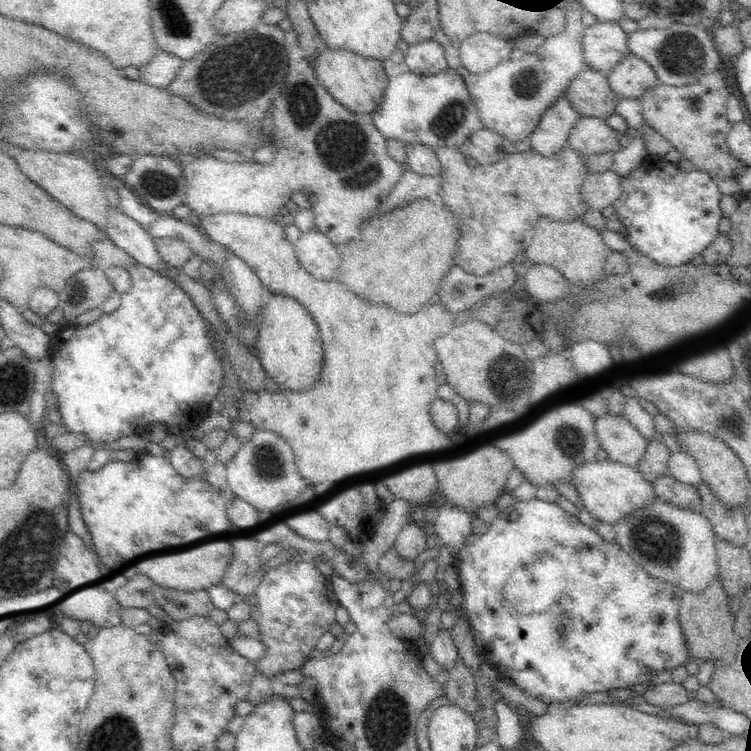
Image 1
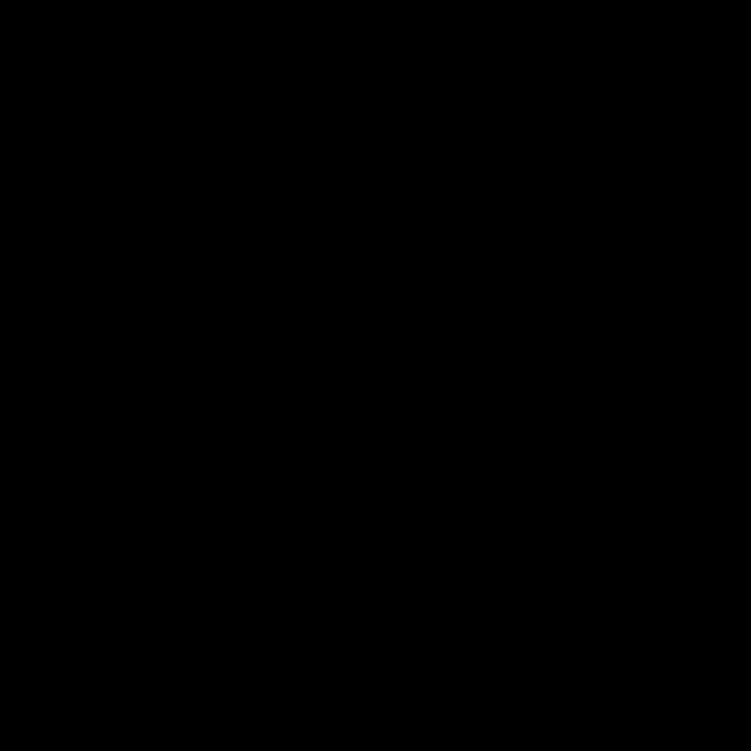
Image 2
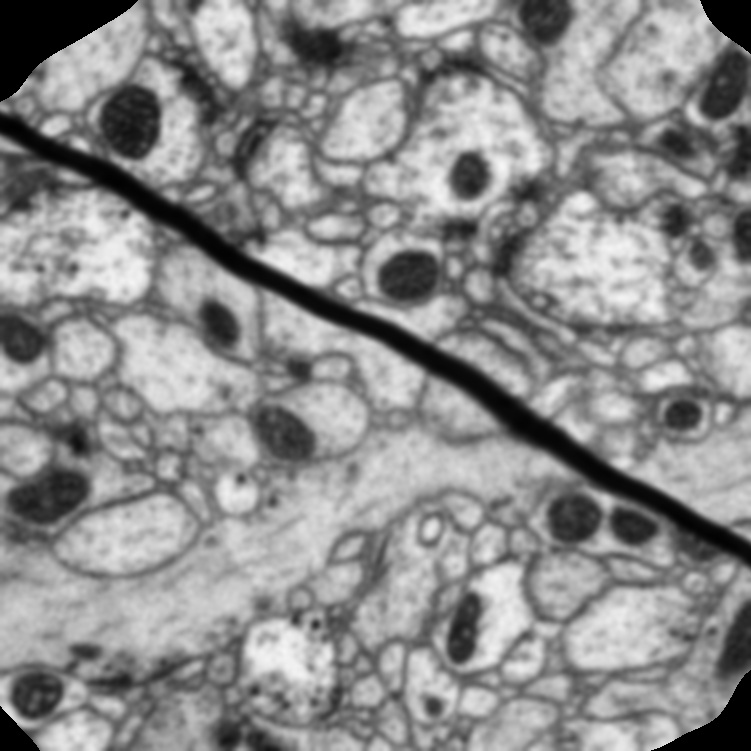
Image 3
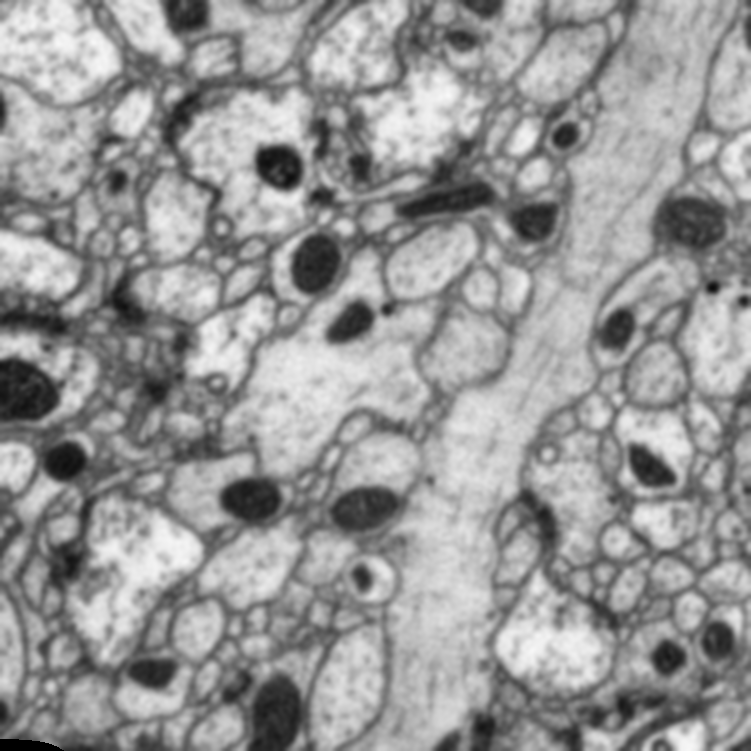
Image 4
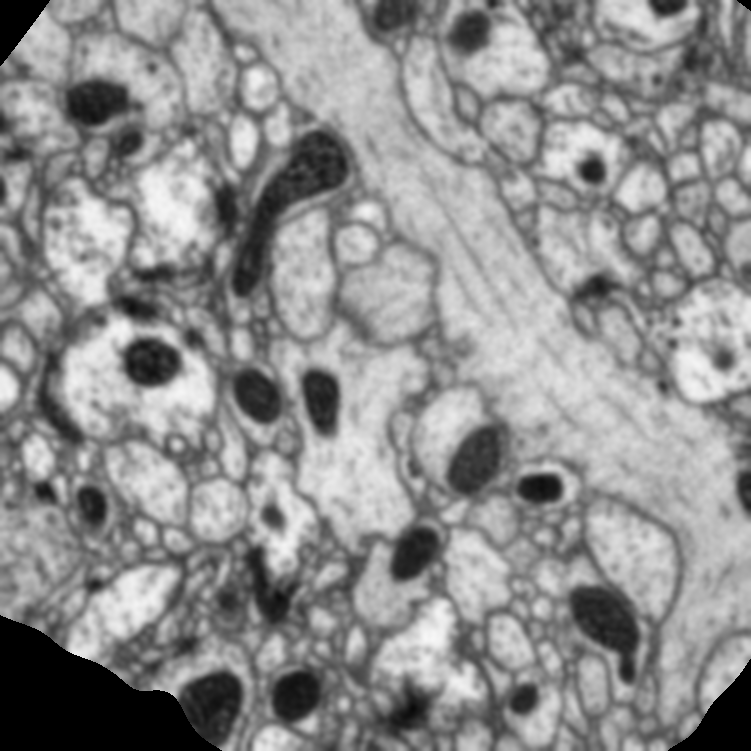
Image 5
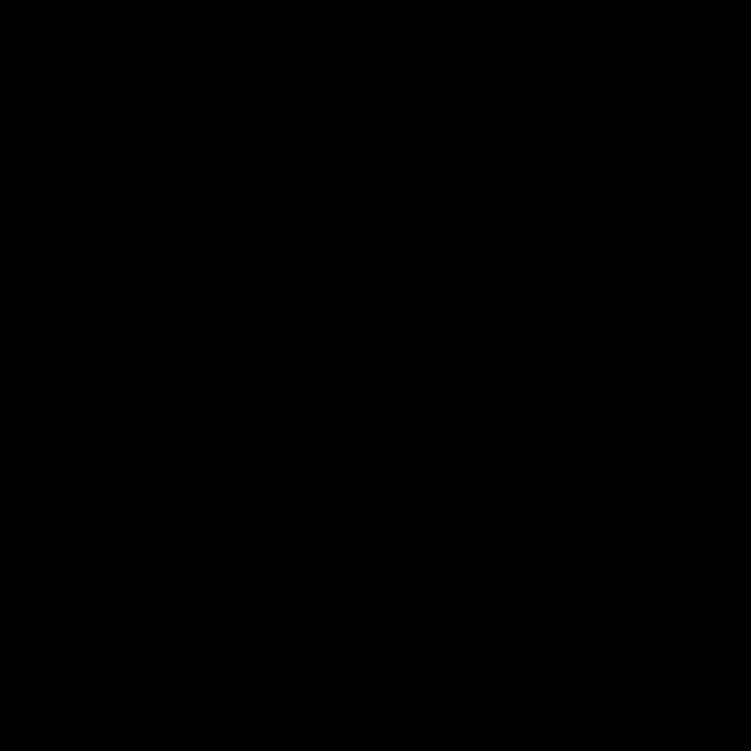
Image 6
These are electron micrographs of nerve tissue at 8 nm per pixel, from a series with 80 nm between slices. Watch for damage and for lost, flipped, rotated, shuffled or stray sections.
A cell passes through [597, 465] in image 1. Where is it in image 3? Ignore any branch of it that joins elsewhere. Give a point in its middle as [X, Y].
[81, 347]

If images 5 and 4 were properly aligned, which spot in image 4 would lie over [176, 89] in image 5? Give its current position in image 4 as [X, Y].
[527, 51]

